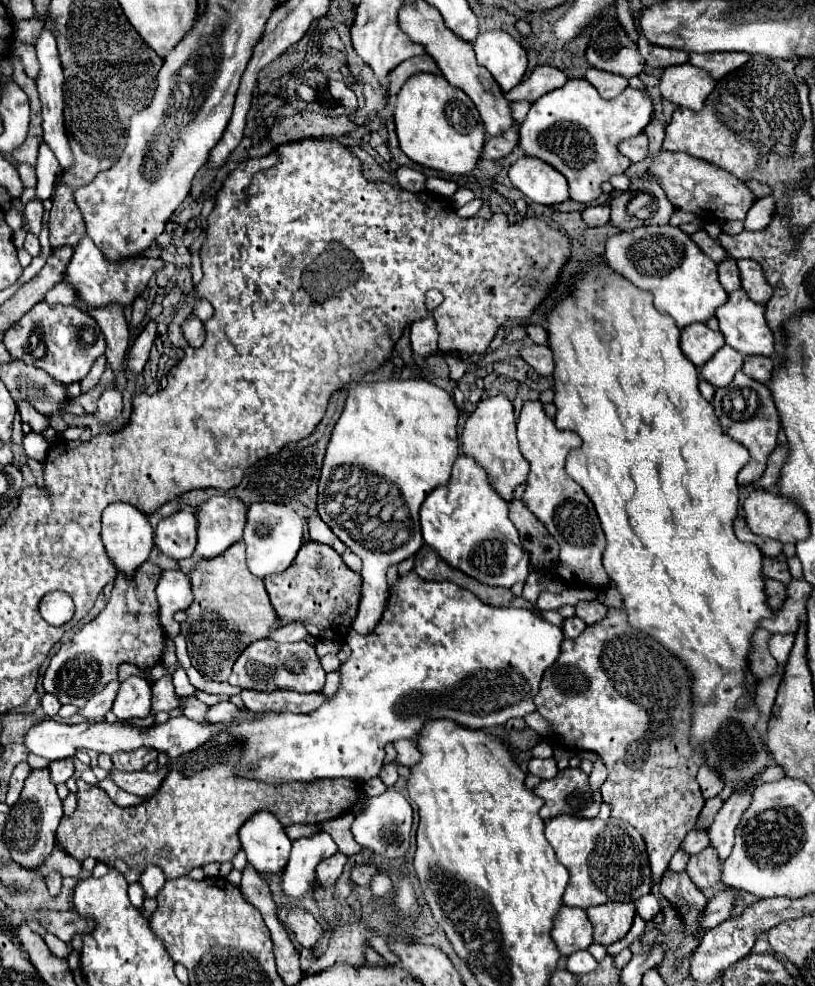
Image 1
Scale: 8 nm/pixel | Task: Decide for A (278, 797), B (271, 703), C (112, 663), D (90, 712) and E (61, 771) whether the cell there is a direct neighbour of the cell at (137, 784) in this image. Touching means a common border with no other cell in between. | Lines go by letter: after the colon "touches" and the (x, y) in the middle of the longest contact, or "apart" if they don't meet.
A: touches (160, 784)
B: apart
C: apart
D: apart
E: apart

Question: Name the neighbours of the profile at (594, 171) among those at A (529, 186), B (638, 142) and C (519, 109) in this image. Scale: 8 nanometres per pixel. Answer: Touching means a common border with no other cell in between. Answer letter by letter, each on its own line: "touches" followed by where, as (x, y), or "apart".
A: touches (554, 169)
B: touches (625, 139)
C: touches (526, 114)

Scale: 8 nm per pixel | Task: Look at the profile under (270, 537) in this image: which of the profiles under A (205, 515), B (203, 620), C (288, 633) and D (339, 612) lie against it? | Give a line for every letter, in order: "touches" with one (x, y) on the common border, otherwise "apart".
A: touches (245, 523)
B: touches (247, 565)
C: apart
D: touches (288, 566)

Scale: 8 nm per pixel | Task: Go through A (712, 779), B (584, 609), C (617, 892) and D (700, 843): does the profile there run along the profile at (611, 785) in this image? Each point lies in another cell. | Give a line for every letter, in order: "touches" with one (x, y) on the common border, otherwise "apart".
A: touches (698, 784)
B: touches (600, 620)
C: touches (643, 840)
D: touches (685, 837)

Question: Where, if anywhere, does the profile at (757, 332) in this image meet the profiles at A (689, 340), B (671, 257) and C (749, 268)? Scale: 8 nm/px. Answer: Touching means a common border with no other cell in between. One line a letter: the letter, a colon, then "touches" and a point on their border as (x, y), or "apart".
A: touches (722, 335)
B: touches (721, 305)
C: touches (749, 297)

